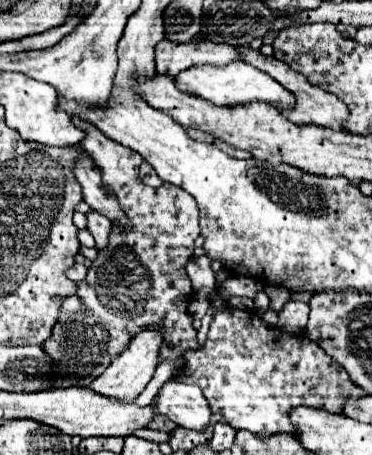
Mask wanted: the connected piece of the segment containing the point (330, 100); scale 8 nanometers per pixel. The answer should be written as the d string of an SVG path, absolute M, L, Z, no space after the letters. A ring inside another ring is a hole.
M240 47L242 55L244 55L244 61L266 71L270 77L274 77L280 85L284 85L288 91L294 93L296 97L296 107L292 111L282 111L284 117L288 117L292 123L296 125L320 125L320 127L328 127L328 129L338 129L338 131L344 131L344 121L348 117L348 107L332 93L320 89L318 85L312 85L310 81L306 81L306 77L302 77L300 73L296 73L294 69L290 69L286 63L278 61L276 57L266 57L262 55L260 51L254 51L250 47Z

